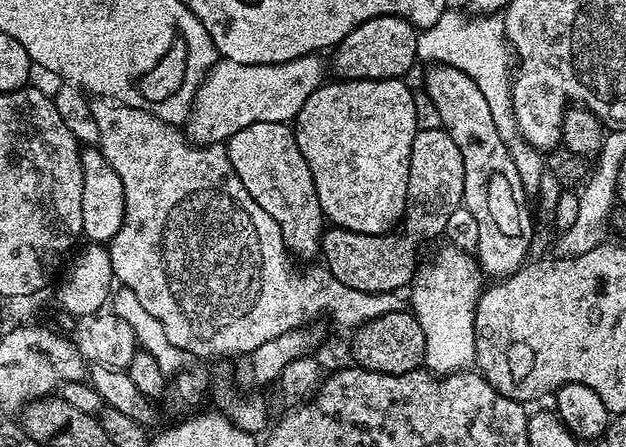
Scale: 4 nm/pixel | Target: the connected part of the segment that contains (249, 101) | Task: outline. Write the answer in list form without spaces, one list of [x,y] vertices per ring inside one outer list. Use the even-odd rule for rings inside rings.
[[[317,53],[305,54],[296,60],[276,64],[236,64],[219,60],[203,78],[194,95],[190,116],[184,123],[191,143],[199,146],[222,144],[242,128],[260,121],[293,123],[300,108],[304,108],[304,100],[323,85],[322,73],[326,66],[319,58]]]

